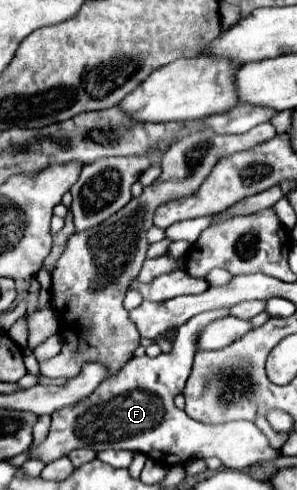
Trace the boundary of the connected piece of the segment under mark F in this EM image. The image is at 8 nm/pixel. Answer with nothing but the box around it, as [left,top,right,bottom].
[33,309,279,469]

